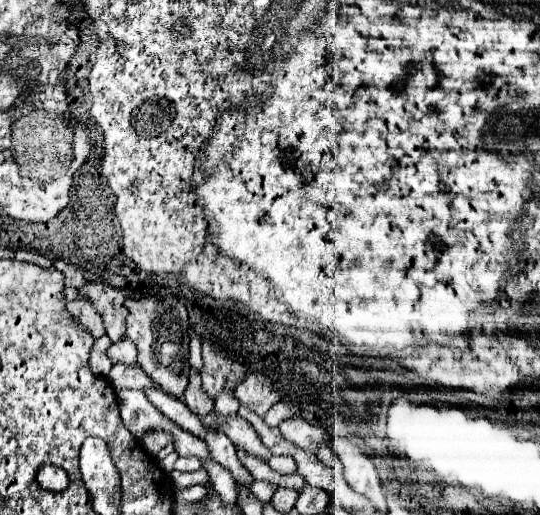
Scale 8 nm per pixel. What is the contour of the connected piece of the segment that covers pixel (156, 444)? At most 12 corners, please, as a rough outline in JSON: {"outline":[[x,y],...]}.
{"outline":[[149,432],[141,446],[155,456],[169,442],[171,436],[163,432]]}

